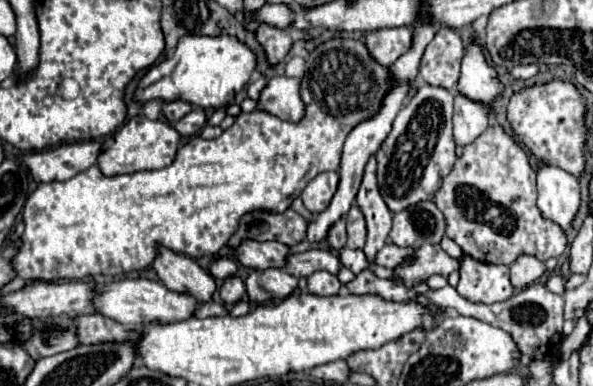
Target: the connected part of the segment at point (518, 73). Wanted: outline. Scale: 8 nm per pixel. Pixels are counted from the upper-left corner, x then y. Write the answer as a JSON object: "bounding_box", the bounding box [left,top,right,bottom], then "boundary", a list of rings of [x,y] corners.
{"bounding_box":[511,64,539,80],"boundary":[[[529,64],[529,66],[515,66],[513,70],[511,70],[511,76],[515,78],[515,80],[529,80],[531,76],[535,76],[539,72],[539,68],[535,66],[535,64]]]}

